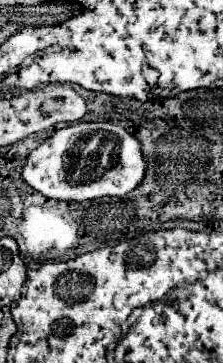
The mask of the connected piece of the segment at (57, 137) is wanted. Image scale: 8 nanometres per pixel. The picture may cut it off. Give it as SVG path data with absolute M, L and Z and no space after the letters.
M109 121L75 123L55 131L29 157L23 181L49 199L87 201L87 197L125 197L145 177L147 161L141 143L123 127Z

